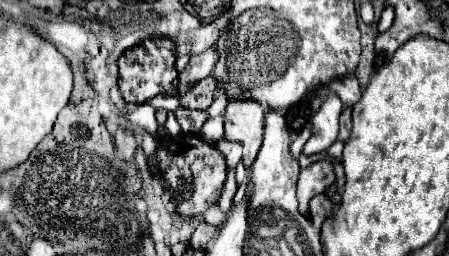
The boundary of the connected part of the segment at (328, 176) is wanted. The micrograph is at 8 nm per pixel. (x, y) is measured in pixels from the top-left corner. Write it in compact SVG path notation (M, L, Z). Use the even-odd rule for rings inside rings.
M330 160L324 162L316 162L308 168L304 168L298 176L298 209L305 217L309 216L309 202L312 196L318 196L322 192L326 192L328 186L332 186L336 180L334 176L334 168L330 164Z

